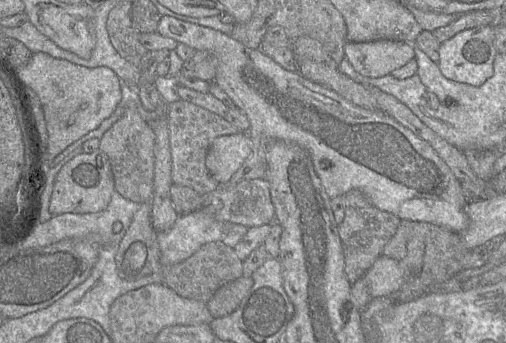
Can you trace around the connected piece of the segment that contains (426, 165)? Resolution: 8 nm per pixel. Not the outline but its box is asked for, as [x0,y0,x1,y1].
[157,16,467,233]

